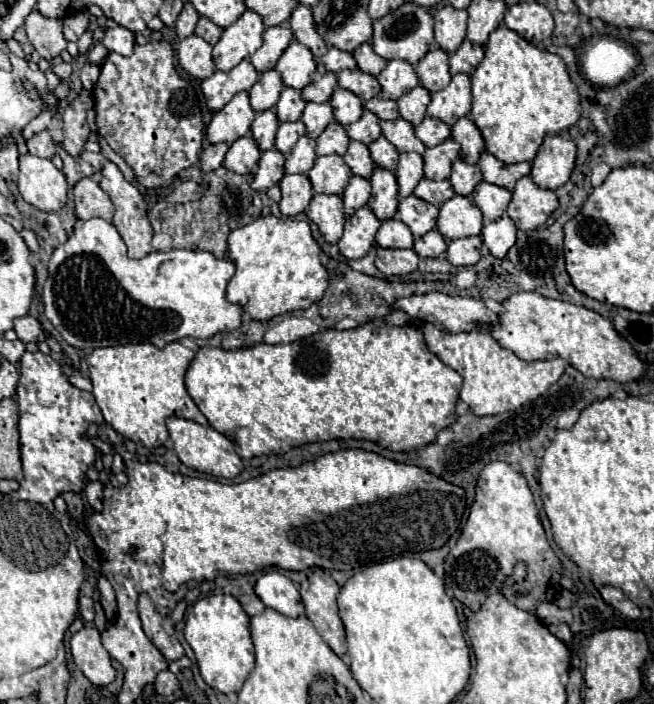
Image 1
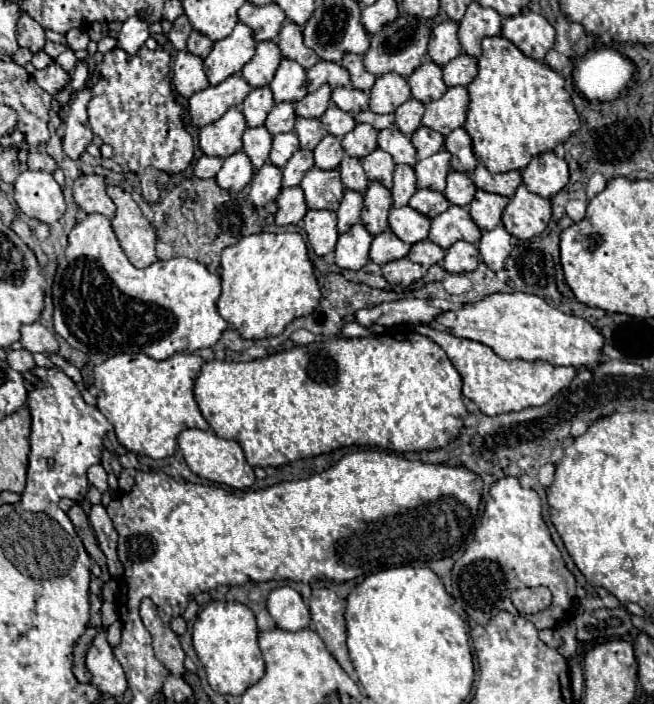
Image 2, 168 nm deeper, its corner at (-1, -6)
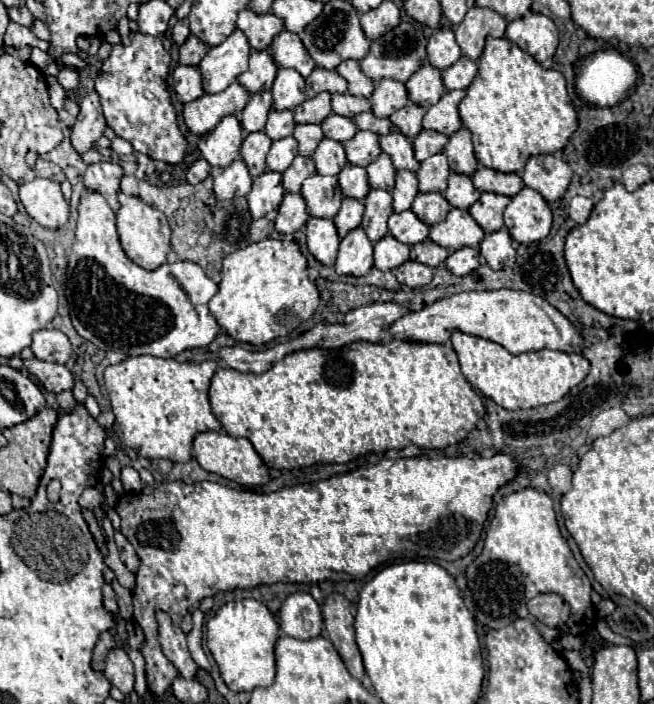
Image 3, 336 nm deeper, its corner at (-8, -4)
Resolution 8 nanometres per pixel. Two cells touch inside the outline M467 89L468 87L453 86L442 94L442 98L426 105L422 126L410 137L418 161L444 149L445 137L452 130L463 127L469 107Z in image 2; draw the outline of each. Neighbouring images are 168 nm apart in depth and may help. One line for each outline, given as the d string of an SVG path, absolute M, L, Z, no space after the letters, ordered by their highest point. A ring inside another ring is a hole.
M453 86L442 94L442 98L429 102L423 113L422 126L440 132L443 137L456 128L462 128L469 107L467 89L468 87Z
M420 126L410 137L411 144L416 151L417 160L433 156L444 149L445 137L436 130L430 130L426 126Z

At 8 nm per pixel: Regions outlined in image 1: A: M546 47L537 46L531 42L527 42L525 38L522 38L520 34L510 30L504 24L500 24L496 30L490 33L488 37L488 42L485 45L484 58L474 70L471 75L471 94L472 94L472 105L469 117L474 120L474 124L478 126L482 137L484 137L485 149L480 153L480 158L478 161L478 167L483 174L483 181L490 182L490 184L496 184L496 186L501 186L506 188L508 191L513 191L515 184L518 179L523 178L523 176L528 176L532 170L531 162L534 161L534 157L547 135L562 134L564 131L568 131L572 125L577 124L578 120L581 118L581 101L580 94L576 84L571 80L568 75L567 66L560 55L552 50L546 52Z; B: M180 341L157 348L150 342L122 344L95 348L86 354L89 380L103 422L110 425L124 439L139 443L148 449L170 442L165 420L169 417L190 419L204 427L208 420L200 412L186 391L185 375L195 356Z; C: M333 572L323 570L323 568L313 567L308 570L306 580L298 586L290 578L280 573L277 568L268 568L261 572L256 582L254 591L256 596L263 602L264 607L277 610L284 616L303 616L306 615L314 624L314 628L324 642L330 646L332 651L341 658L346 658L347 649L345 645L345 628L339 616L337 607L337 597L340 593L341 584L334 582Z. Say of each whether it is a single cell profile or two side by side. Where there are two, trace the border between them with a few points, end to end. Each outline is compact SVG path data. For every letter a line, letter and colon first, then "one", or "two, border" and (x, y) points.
A: two, border (484, 149), (487, 149), (506, 163), (515, 163), (517, 161), (527, 161), (530, 163)
B: one
C: two, border (298, 586), (301, 600), (305, 614)

